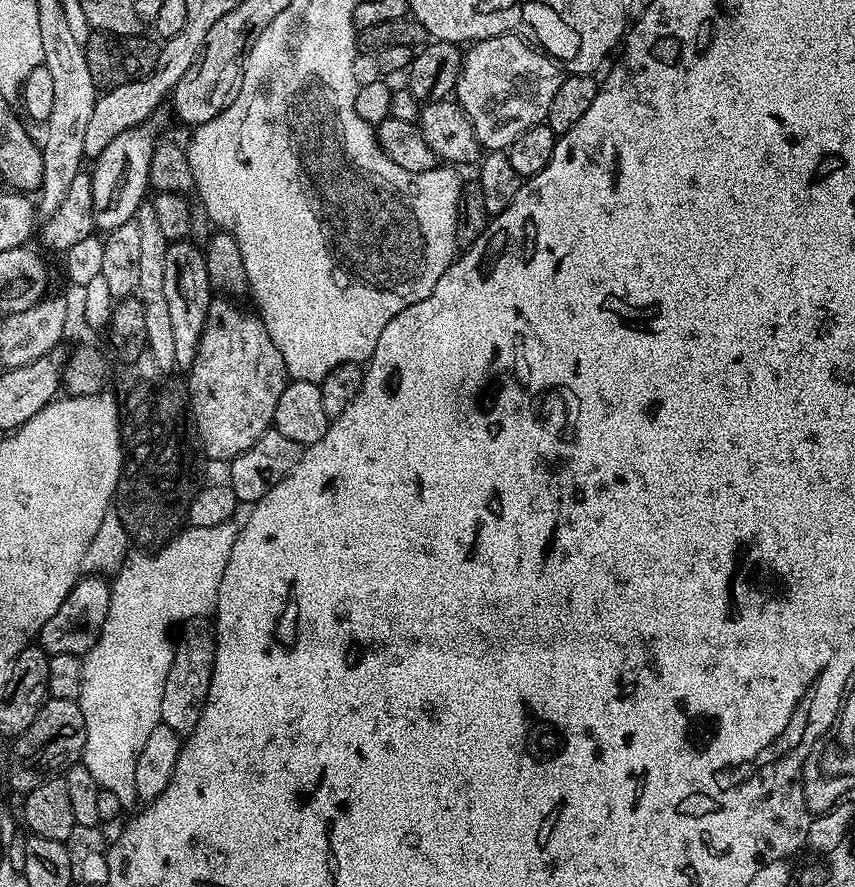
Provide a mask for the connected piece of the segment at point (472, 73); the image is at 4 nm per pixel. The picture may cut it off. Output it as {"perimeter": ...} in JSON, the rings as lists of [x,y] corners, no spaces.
{"perimeter":[[[505,34],[503,36],[492,36],[489,40],[477,40],[471,45],[469,52],[465,51],[462,56],[460,65],[460,77],[456,80],[454,89],[454,99],[460,108],[466,114],[466,118],[470,122],[472,132],[476,135],[481,149],[484,150],[507,150],[514,142],[514,138],[518,138],[518,134],[522,134],[526,130],[530,130],[530,126],[542,124],[547,121],[548,111],[550,110],[550,102],[554,102],[554,94],[558,94],[558,86],[562,86],[565,73],[562,71],[561,65],[553,60],[547,52],[541,50],[537,45],[529,42],[525,37],[519,34]]]}

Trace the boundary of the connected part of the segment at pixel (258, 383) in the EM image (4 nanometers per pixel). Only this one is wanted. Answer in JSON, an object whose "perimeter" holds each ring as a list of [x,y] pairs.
{"perimeter":[[[228,298],[212,299],[206,310],[206,322],[202,326],[200,349],[187,373],[186,391],[190,397],[192,420],[196,424],[203,455],[209,461],[230,462],[238,454],[250,450],[250,446],[254,446],[262,434],[269,432],[273,427],[274,406],[278,406],[282,390],[286,390],[290,383],[286,362],[282,362],[282,354],[278,354],[278,346],[274,346],[270,334],[266,334],[266,326],[259,315],[252,310],[247,312],[236,304],[239,303]]]}

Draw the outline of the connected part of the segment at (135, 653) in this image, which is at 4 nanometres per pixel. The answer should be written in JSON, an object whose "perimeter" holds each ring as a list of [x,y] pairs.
{"perimeter":[[[235,519],[218,526],[185,527],[167,544],[155,550],[129,551],[111,577],[110,610],[106,614],[98,642],[94,642],[88,655],[83,657],[82,690],[78,703],[82,718],[86,718],[86,746],[82,763],[86,770],[90,770],[90,774],[94,774],[94,782],[98,782],[101,789],[110,790],[110,794],[118,797],[121,809],[137,807],[134,786],[136,759],[142,746],[146,746],[146,738],[150,738],[150,730],[161,723],[162,690],[166,690],[166,674],[170,674],[174,647],[173,637],[168,637],[168,631],[183,625],[185,620],[203,617],[207,608],[208,611],[215,609],[218,586],[222,582],[222,574],[226,574],[226,562],[230,562],[237,531]]]}

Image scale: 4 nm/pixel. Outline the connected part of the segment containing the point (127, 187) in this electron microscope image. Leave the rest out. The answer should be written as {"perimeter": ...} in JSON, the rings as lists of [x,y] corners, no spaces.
{"perimeter":[[[141,126],[118,134],[118,138],[114,138],[114,142],[110,142],[110,146],[106,146],[106,150],[95,157],[96,168],[91,169],[91,174],[97,229],[111,230],[122,226],[127,220],[133,219],[140,205],[145,203],[150,192],[150,154],[156,145],[150,129],[151,127]]]}

